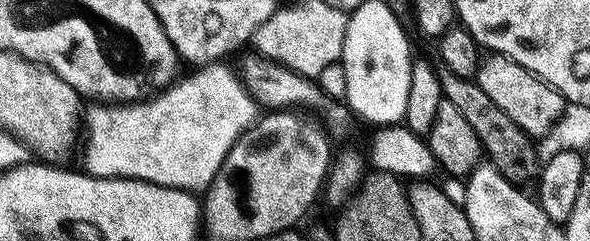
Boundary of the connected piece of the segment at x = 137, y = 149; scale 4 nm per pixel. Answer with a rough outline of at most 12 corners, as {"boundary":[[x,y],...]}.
{"boundary":[[227,64],[92,105],[86,173],[206,192],[261,117]]}

